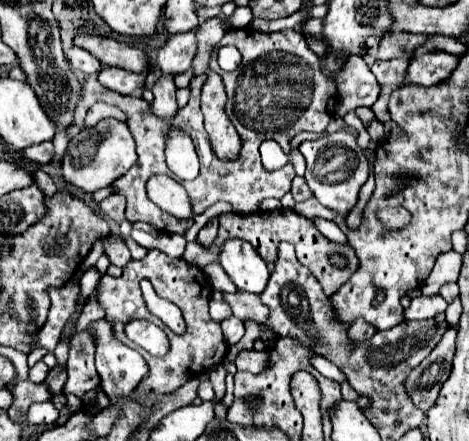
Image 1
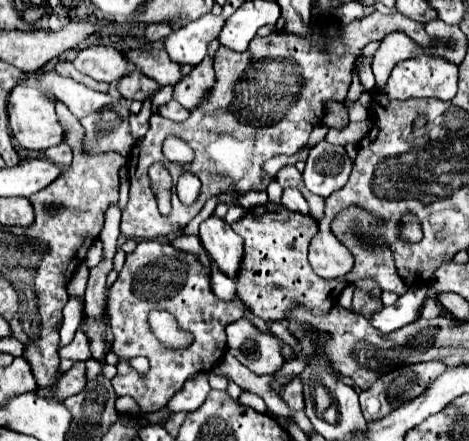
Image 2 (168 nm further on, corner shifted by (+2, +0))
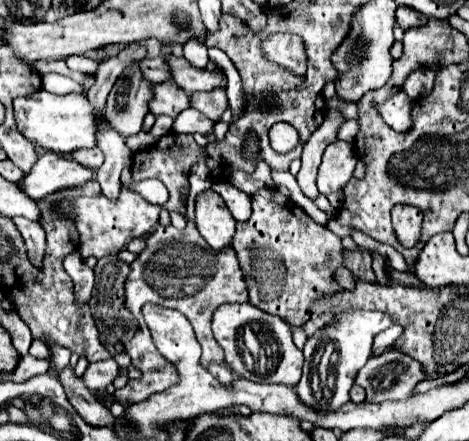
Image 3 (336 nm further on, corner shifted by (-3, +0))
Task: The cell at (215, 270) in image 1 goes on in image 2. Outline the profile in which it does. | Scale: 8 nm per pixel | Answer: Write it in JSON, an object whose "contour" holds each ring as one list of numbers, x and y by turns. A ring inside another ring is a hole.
{"contour":[[180,236,180,238,176,238,174,242,172,242,180,252,194,252,196,256,198,256,198,262,202,262,204,266,206,266,206,270,212,274,212,264,210,264,210,258,208,258,208,254,204,252,204,248,202,248,202,244,200,244,200,240,198,240,198,236]]}

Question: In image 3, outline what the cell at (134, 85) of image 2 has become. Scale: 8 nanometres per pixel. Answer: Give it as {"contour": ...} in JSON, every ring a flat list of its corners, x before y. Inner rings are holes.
{"contour":[[171,80,163,82,163,84,155,84,155,100,151,102,151,112,155,116,171,116,177,118,179,112,183,112,183,108,189,108,191,100,189,96]]}

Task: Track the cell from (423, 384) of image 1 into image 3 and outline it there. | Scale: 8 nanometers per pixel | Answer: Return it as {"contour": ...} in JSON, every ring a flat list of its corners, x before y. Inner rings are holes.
{"contour":[[387,350,381,356,369,358,369,362,359,370,355,384,365,390,367,402,385,402,405,400,421,380,425,380,421,364,415,364,415,360,405,354]]}

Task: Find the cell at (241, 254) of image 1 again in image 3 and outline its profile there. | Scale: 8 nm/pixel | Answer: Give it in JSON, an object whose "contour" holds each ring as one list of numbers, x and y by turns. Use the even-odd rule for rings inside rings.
{"contour":[[205,190,195,198,195,224,199,234,215,250,229,246,235,234,235,220,231,212,223,198,213,190]]}

